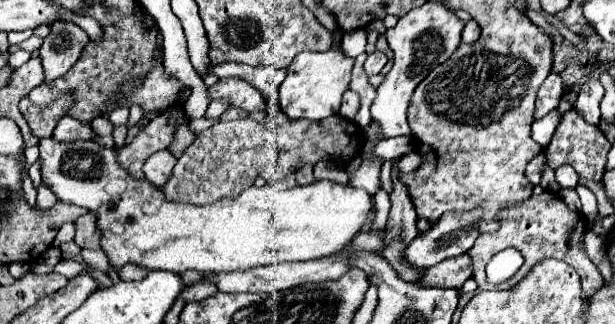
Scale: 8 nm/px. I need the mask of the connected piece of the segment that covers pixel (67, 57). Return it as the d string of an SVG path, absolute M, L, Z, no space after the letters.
M56 21L52 25L50 35L44 39L40 47L44 83L62 77L78 61L86 43L88 43L88 35L78 25Z

